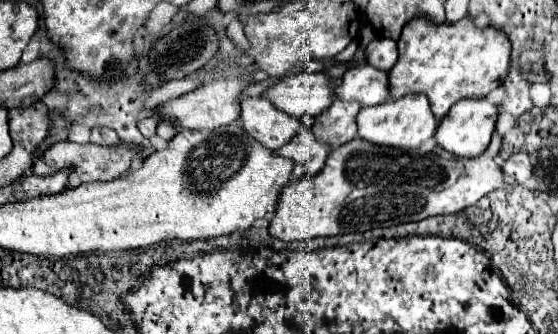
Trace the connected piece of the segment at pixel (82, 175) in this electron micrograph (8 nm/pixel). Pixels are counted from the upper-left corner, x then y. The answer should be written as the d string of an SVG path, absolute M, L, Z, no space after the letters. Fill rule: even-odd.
M57 142L53 146L49 146L43 156L39 156L37 160L33 160L31 172L33 174L41 174L41 176L49 176L53 172L59 172L61 168L71 168L69 172L69 184L65 184L65 188L77 188L85 182L109 182L115 178L121 178L131 164L131 158L137 154L137 150L129 148L127 144L115 146L115 148L105 148L105 146L97 146L97 144L75 144L75 142Z

